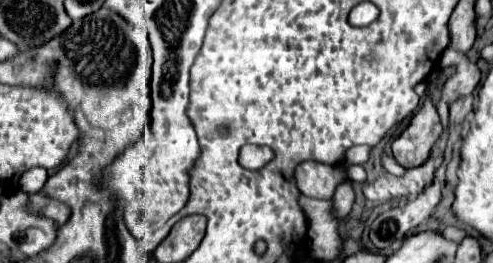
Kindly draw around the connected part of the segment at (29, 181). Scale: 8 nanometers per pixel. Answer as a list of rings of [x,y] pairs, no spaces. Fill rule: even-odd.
[[[34,167],[34,169],[26,171],[20,179],[20,187],[26,193],[30,193],[32,189],[42,189],[44,183],[46,183],[46,169],[42,169],[42,167]]]

